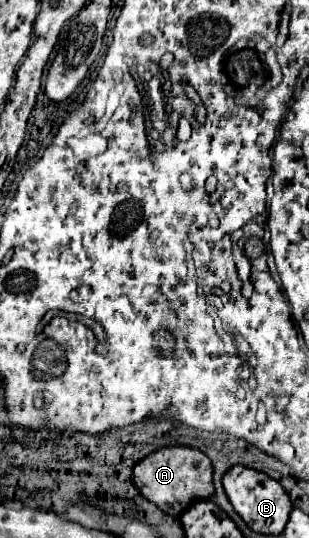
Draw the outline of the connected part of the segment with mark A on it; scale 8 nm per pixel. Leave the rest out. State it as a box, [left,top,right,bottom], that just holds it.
[134,444,214,516]

